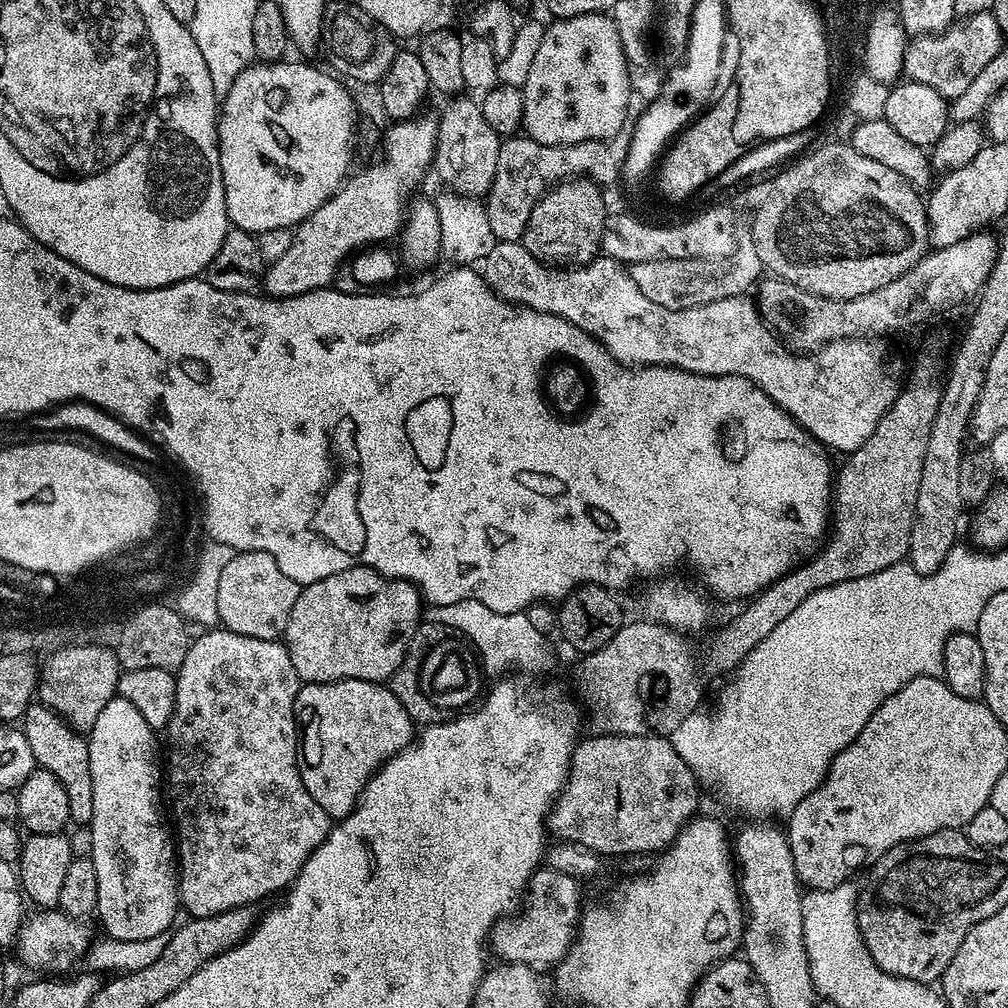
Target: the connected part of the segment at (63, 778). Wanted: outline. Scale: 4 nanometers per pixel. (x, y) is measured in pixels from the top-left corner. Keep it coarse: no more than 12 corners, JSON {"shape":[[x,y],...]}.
{"shape":[[29,703],[22,731],[37,765],[66,790],[69,821],[91,825],[87,739]]}

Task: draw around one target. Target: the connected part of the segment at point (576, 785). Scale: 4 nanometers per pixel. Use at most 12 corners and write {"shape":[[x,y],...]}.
{"shape":[[592,735],[548,812],[557,841],[659,853],[702,788],[669,737]]}

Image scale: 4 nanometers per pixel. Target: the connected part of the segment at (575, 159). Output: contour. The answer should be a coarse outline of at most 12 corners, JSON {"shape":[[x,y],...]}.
{"shape":[[602,140],[501,143],[486,197],[497,241],[519,241],[530,210],[569,178],[618,180]]}

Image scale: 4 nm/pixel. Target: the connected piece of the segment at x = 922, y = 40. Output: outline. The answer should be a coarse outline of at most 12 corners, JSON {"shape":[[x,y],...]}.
{"shape":[[991,11],[911,37],[903,75],[951,102],[1001,47]]}

